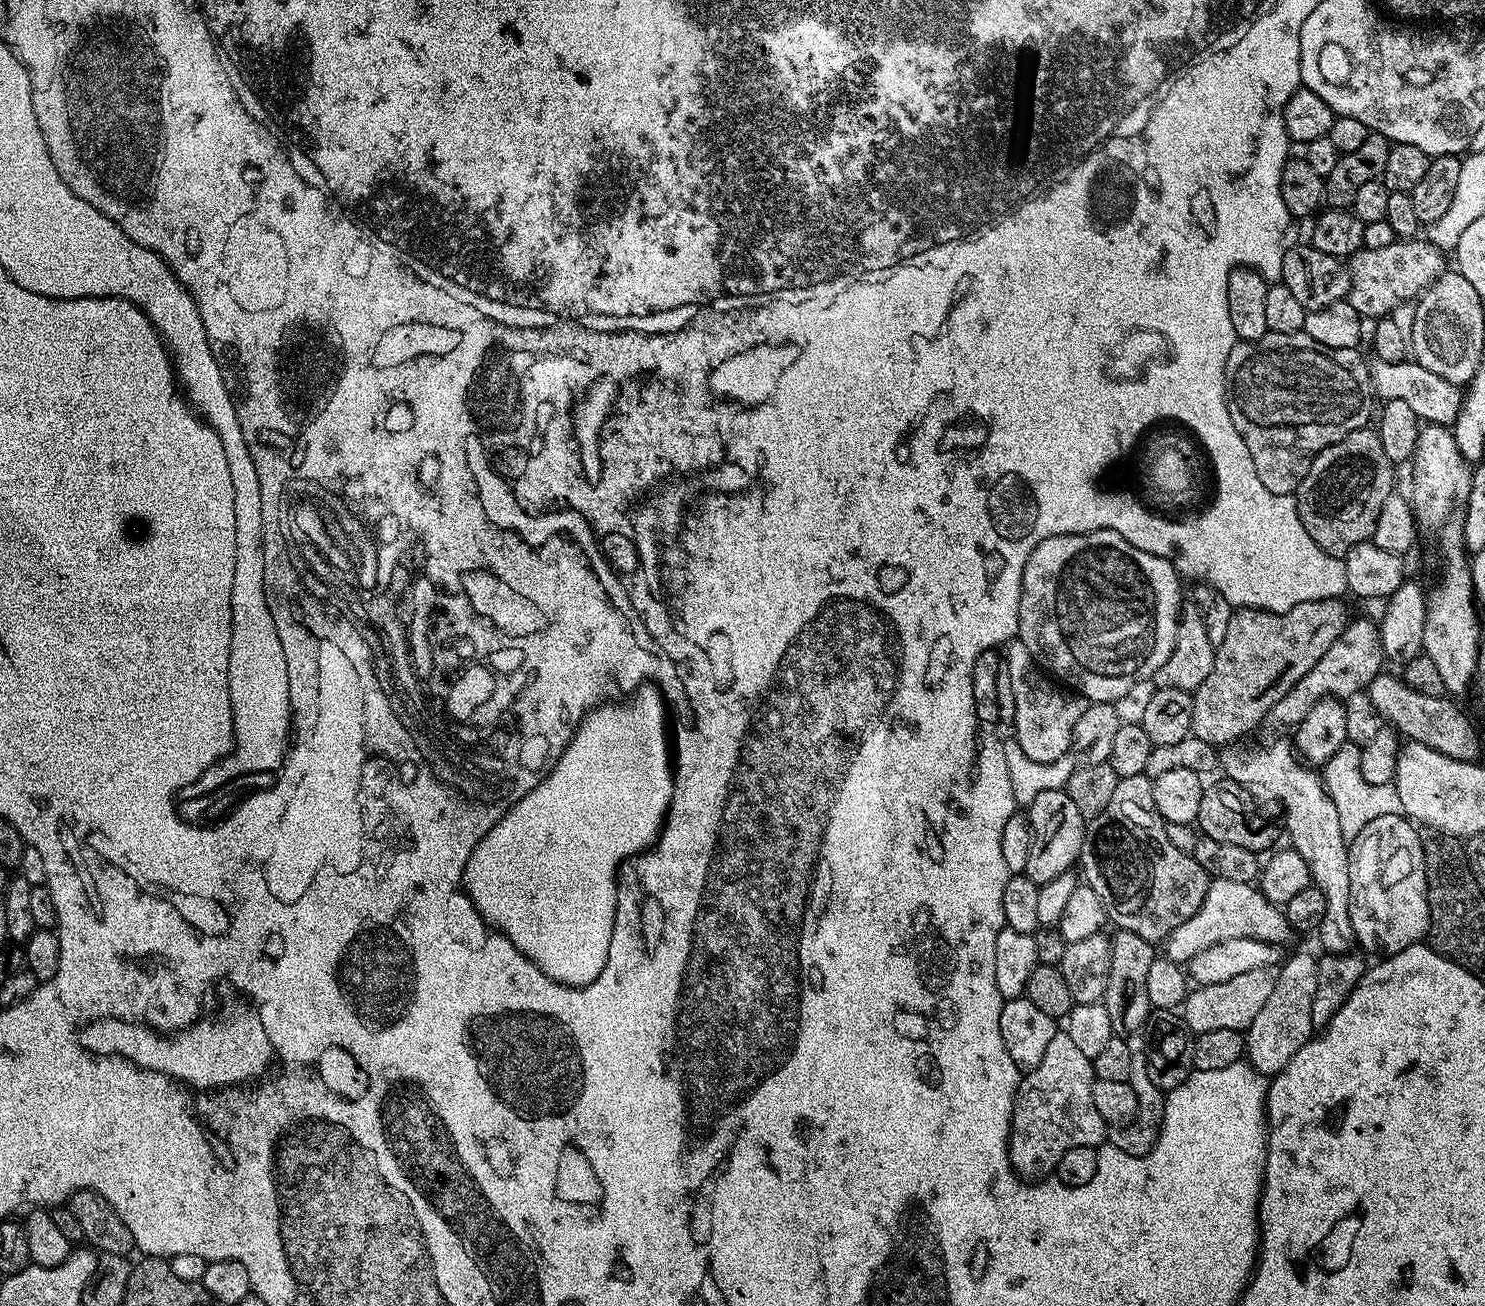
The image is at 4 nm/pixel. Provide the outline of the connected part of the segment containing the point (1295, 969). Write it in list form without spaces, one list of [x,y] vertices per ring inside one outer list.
[[[1296,952],[1285,959],[1275,973],[1274,990],[1266,998],[1266,1006],[1258,1010],[1254,1022],[1246,1029],[1246,1060],[1257,1072],[1269,1078],[1287,1068],[1290,1058],[1314,1035],[1312,1011],[1314,990],[1318,990],[1317,957],[1308,952]]]

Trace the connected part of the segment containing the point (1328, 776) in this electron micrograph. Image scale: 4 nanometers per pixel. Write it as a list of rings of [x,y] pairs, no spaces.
[[[1346,743],[1338,750],[1338,754],[1334,754],[1334,758],[1322,765],[1324,787],[1334,802],[1334,810],[1338,810],[1338,822],[1342,822],[1342,838],[1349,842],[1360,833],[1362,826],[1366,826],[1366,822],[1374,822],[1374,818],[1382,818],[1382,814],[1399,816],[1404,811],[1402,798],[1398,798],[1392,784],[1374,786],[1366,782],[1360,769],[1360,750],[1361,745]]]

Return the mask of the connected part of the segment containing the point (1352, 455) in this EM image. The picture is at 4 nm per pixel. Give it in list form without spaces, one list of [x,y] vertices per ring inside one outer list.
[[[1375,427],[1359,428],[1354,430],[1354,434],[1346,434],[1342,442],[1326,446],[1310,469],[1302,498],[1296,501],[1296,509],[1302,518],[1302,526],[1306,526],[1306,534],[1310,534],[1317,546],[1331,556],[1343,557],[1354,546],[1369,543],[1378,522],[1378,514],[1382,514],[1382,502],[1386,502],[1386,498],[1394,492],[1392,472],[1394,465],[1390,458],[1386,458],[1386,450],[1382,450],[1382,438]]]

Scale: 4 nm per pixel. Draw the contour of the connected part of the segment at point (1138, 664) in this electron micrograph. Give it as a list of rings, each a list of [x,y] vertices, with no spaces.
[[[1114,530],[1046,538],[1034,546],[1022,574],[1018,638],[1037,665],[1061,685],[1093,704],[1110,704],[1122,698],[1134,682],[1153,679],[1158,666],[1170,658],[1176,625],[1182,616],[1180,584],[1181,577],[1166,558],[1130,546]]]

